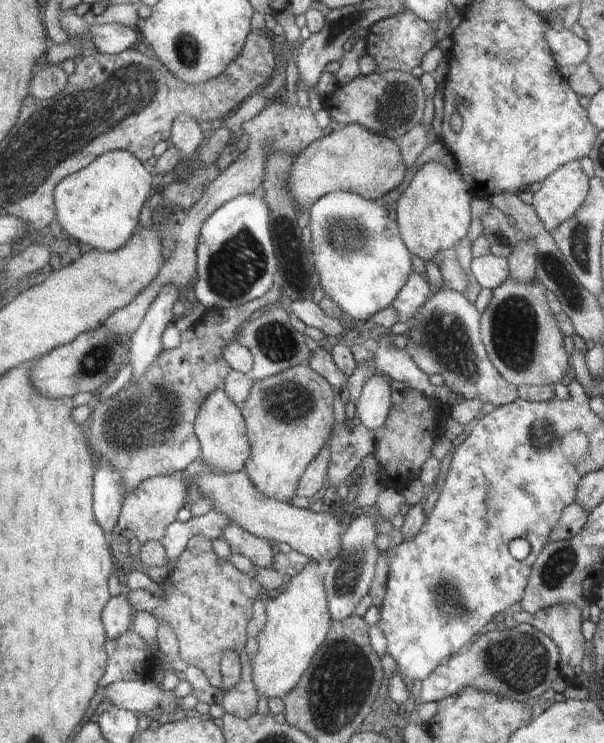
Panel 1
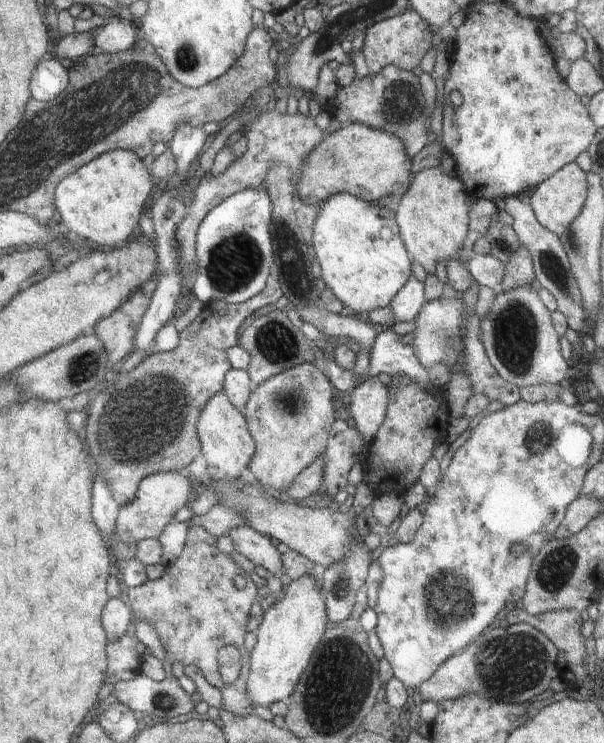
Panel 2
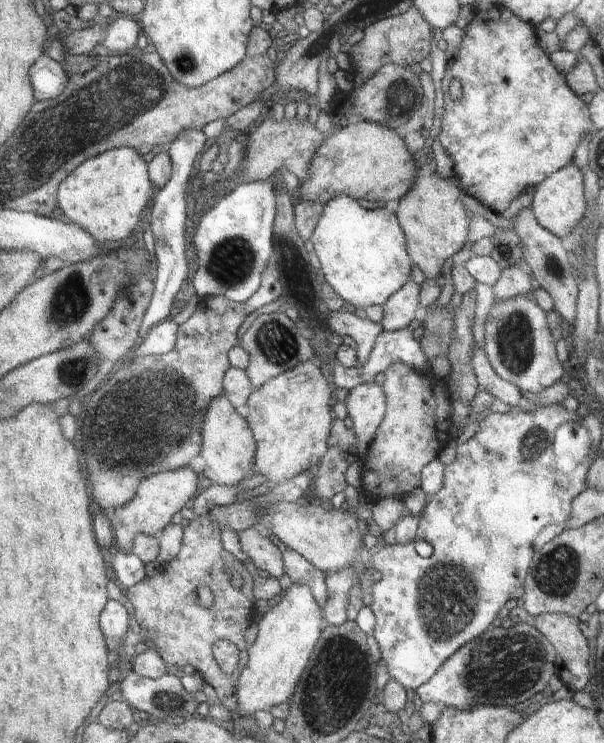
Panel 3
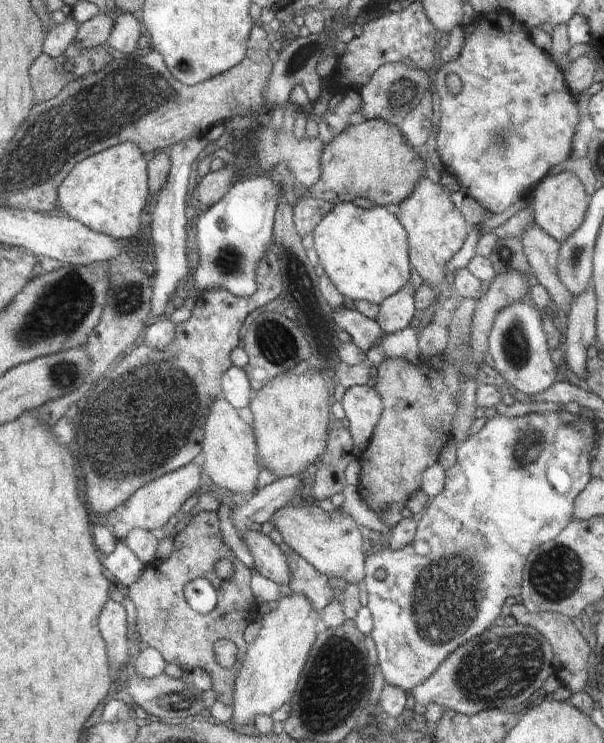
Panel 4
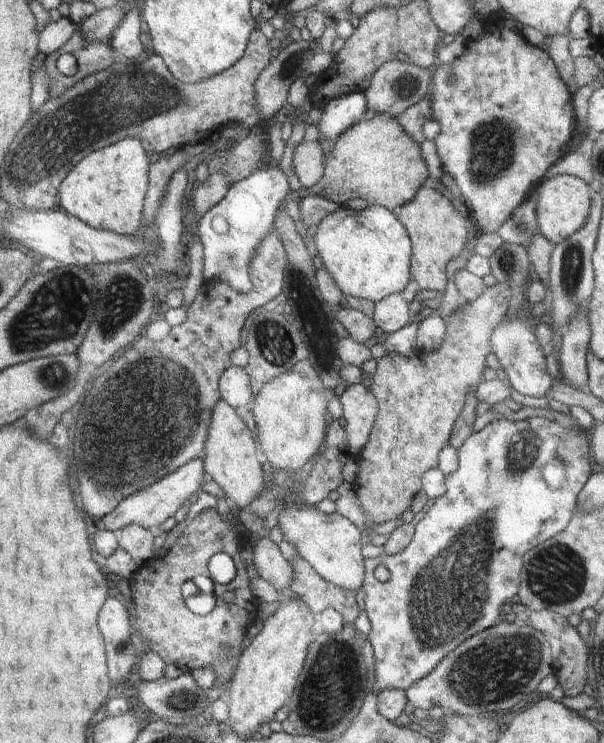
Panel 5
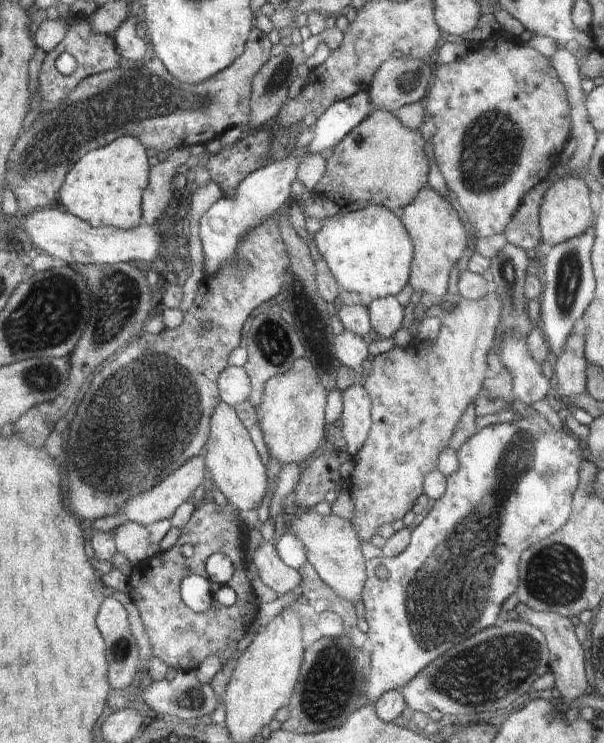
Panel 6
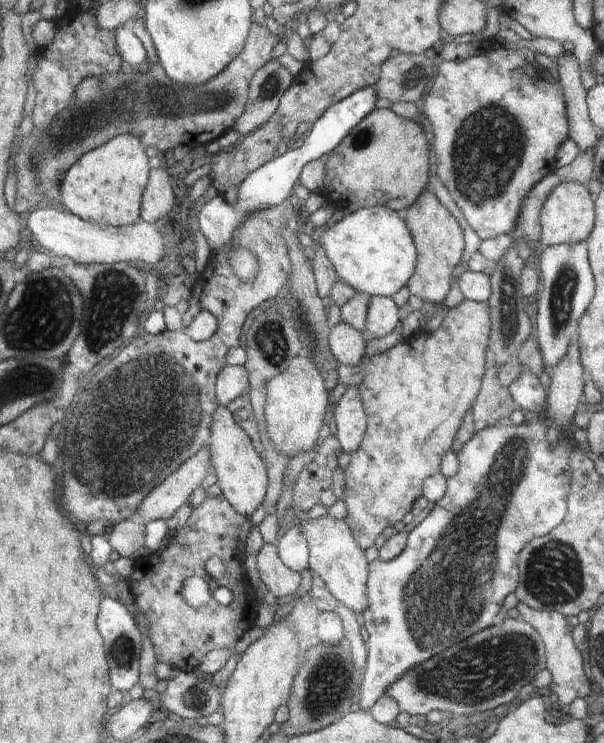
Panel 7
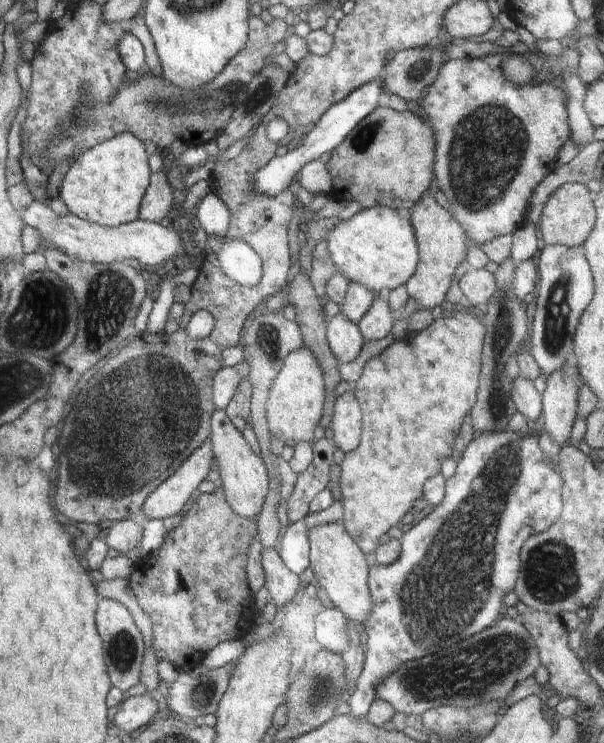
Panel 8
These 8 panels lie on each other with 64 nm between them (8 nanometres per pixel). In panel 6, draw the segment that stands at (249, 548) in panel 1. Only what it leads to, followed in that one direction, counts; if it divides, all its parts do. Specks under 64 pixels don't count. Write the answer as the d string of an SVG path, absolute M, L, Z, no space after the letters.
M263 539L255 550L252 567L257 581L276 591L279 596L298 590L302 580L296 569L284 564L272 540Z

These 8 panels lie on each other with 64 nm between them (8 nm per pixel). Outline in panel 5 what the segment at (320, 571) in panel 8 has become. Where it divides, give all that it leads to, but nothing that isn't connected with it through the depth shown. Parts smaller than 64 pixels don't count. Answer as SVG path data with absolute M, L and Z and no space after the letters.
M300 503L299 508L281 510L278 526L283 532L283 538L297 546L299 556L306 559L314 570L328 582L350 592L353 596L363 586L364 558L362 558L362 534L354 526L353 521L340 513L326 514L317 506L307 506Z

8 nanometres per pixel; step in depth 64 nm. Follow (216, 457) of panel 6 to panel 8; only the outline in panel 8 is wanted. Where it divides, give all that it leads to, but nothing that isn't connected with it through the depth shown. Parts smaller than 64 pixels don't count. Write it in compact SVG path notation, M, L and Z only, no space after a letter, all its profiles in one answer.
M218 409L213 412L212 420L212 435L209 437L213 440L213 451L214 456L217 457L215 460L216 468L219 470L220 478L219 484L225 492L226 500L233 507L233 511L238 513L241 517L250 517L251 519L262 510L262 504L264 504L264 498L268 494L268 474L266 474L266 466L262 464L262 460L250 450L250 446L246 444L246 440L242 438L240 430L234 426L234 423L228 418L225 409Z

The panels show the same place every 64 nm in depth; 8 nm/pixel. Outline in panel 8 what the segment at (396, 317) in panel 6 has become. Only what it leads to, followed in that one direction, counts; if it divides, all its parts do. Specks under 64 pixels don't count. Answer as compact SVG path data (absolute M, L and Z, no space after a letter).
M378 294L368 312L356 325L360 329L364 340L382 340L390 333L394 320L387 299L385 294Z

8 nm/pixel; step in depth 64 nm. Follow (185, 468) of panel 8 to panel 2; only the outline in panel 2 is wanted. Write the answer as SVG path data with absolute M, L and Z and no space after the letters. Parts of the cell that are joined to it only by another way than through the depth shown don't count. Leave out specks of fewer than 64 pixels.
M174 472L150 474L142 480L134 498L120 507L113 536L110 538L110 546L117 561L136 558L137 547L142 539L158 539L161 536L174 514L188 502L190 484L190 478Z

